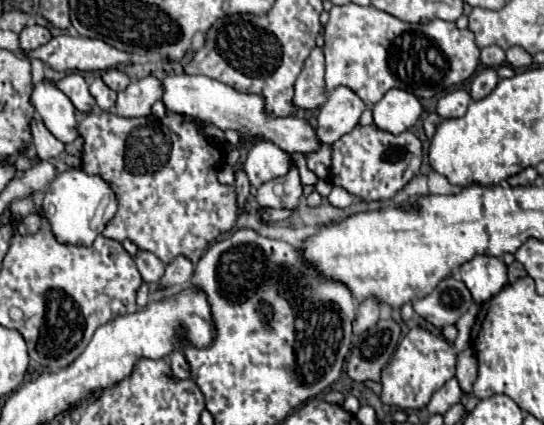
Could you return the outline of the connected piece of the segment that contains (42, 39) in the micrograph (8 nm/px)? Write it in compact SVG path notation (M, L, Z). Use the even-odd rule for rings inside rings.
M38 24L26 26L26 28L20 32L20 48L22 48L24 52L32 52L32 50L48 44L50 38L52 38L52 36L50 36L48 28L38 26Z

